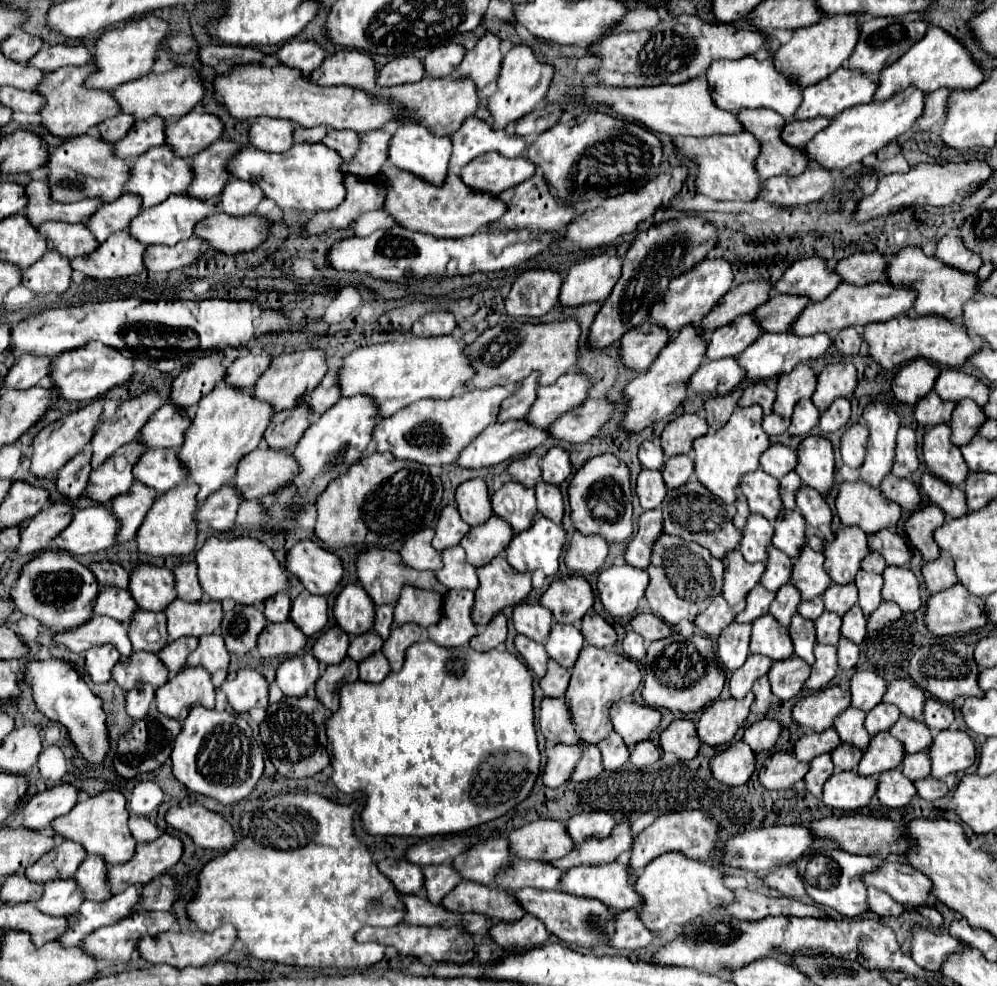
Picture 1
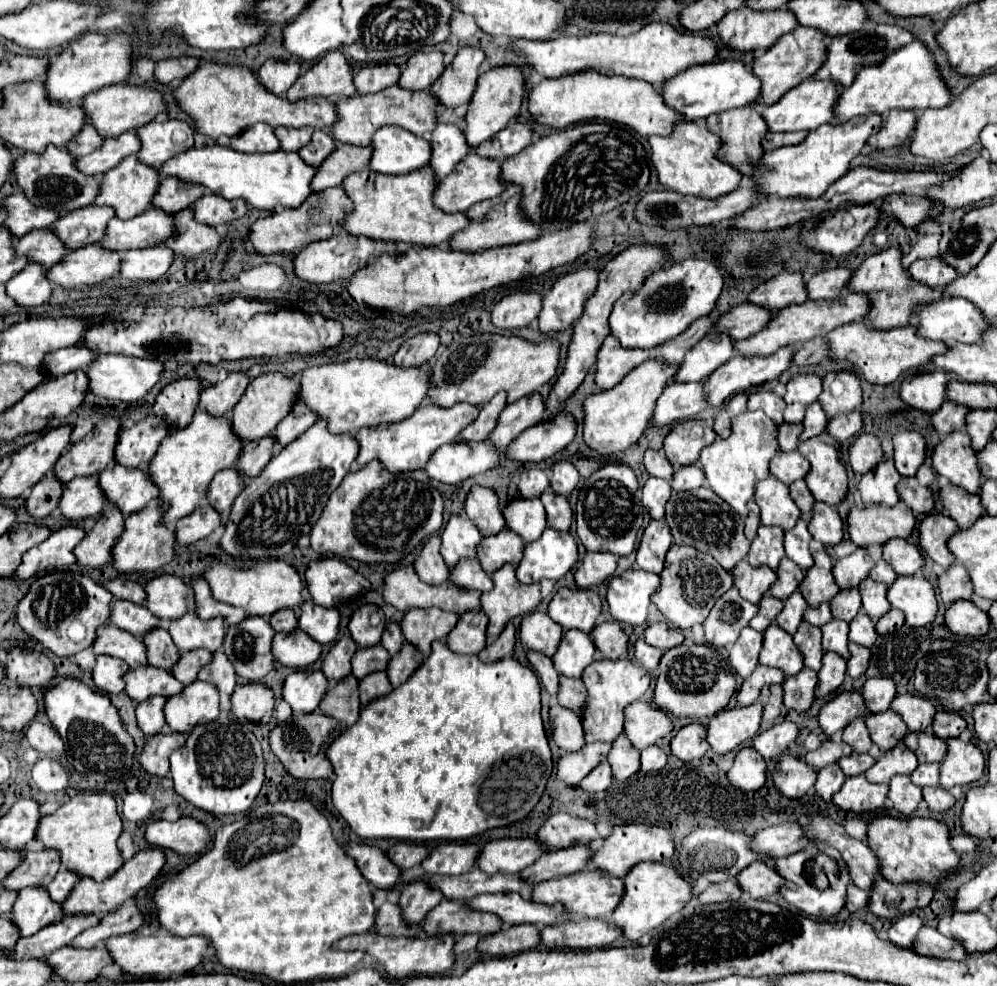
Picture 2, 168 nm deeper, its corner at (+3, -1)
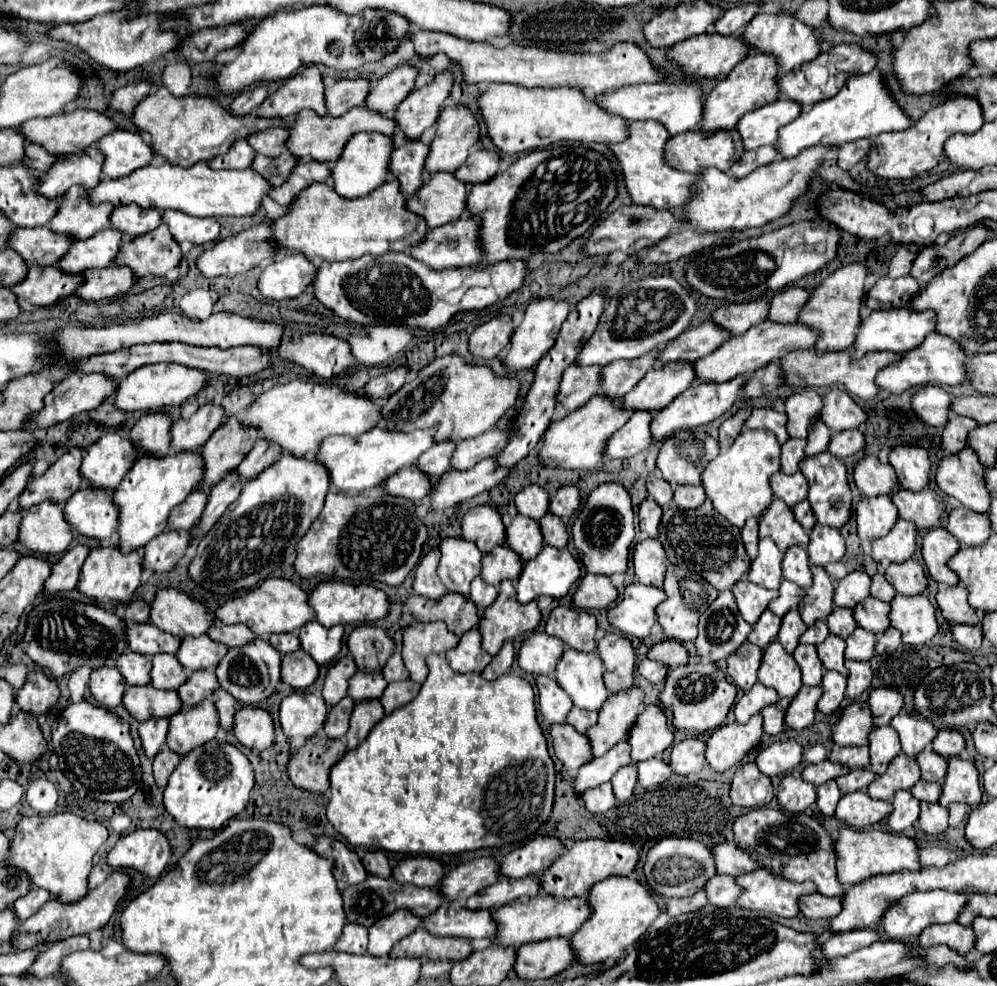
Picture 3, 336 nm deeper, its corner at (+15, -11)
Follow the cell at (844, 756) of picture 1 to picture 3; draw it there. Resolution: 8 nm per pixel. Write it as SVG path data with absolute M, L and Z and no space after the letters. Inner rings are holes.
M855 768L855 770L849 770L847 774L839 776L837 778L837 784L839 784L839 790L841 794L847 794L847 792L855 792L855 790L865 790L875 778L875 772L871 772L869 768Z

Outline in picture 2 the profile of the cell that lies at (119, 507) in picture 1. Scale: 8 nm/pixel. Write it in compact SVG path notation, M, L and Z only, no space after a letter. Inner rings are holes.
M105 504L101 518L95 522L91 532L75 546L77 564L83 568L101 568L103 564L111 562L111 548L123 532L125 516L113 506Z

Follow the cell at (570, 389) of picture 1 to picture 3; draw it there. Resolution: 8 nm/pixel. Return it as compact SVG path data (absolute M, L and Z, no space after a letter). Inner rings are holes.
M491 428L475 438L469 440L461 440L455 454L453 454L453 468L457 470L469 470L473 468L479 460L489 458L489 456L497 456L503 452L505 444L509 442L511 430L503 430L503 428Z

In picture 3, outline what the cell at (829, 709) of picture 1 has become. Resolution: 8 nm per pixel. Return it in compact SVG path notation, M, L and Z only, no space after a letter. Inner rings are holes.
M851 702L841 708L839 720L831 728L831 738L839 746L865 746L867 736L873 730L873 716L867 702Z

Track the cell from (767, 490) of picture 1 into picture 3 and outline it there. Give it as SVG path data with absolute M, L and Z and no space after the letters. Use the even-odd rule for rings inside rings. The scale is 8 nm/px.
M773 498L759 516L759 538L765 536L769 536L781 552L785 552L793 544L805 548L805 544L809 542L807 532L801 528L801 524L797 524L797 520L793 520L791 508L779 498Z

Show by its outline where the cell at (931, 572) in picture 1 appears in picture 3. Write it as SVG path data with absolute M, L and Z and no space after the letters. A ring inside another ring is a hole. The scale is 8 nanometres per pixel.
M963 584L945 586L937 592L937 606L949 624L979 624L981 616L967 604L967 590Z

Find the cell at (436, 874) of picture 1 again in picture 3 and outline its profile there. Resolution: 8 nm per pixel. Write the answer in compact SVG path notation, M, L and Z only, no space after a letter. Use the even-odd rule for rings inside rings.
M401 908L373 924L369 928L369 950L371 956L387 956L391 948L405 936L409 936L417 926L421 926L421 918Z

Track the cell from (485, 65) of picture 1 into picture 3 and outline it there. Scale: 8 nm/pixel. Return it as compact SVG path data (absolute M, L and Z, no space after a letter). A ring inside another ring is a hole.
M445 70L437 74L433 82L415 88L405 98L405 102L399 104L395 112L395 120L407 138L415 140L423 134L425 128L435 124L437 116L443 110L443 102L451 94L451 88L453 88L453 72Z

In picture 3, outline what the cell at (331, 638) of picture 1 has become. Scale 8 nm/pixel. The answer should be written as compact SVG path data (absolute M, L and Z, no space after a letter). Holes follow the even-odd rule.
M351 656L339 658L327 670L327 676L325 676L325 682L323 682L323 698L329 706L337 704L337 700L341 700L341 696L347 694L347 680L355 672L357 672L357 664Z

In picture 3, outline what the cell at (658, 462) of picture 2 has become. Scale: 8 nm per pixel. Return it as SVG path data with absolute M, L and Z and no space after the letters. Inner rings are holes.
M649 476L647 478L647 490L649 490L649 494L655 498L655 502L659 506L669 504L671 498L673 498L671 484L667 480L663 480L663 478L657 478L657 476Z

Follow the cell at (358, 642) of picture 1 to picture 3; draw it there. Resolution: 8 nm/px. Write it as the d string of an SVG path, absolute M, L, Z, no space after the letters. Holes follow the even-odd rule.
M357 672L349 678L347 694L357 702L365 698L379 698L385 690L387 682L381 672Z

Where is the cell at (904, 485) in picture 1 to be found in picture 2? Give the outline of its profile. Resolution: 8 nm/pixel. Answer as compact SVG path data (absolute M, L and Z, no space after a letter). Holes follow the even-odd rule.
M901 478L901 482L897 484L897 492L901 502L905 502L915 514L929 514L935 506L933 490L921 486L917 478Z

